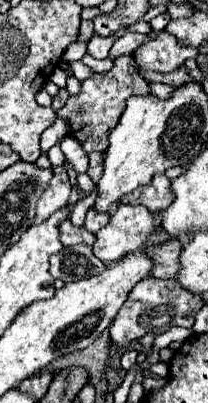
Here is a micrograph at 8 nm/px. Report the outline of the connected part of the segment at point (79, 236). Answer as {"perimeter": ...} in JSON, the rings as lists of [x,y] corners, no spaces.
{"perimeter":[[[63,221],[61,225],[59,225],[59,241],[63,243],[63,245],[67,245],[67,247],[71,247],[71,245],[77,245],[77,243],[87,243],[89,247],[91,247],[91,243],[95,241],[95,237],[93,237],[93,233],[89,233],[87,229],[79,229],[79,227],[75,227],[71,221]]]}

